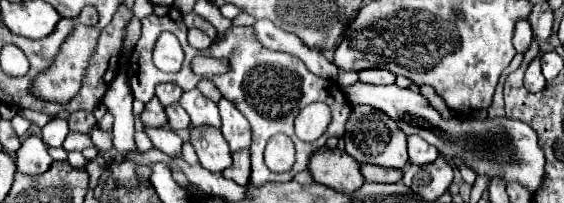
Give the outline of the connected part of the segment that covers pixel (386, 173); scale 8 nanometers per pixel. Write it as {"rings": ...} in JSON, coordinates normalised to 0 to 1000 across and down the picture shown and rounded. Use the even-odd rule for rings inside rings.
{"rings":[[[642,813],[642,862],[649,892],[660,892],[660,901],[706,901],[713,882],[713,833]]]}

